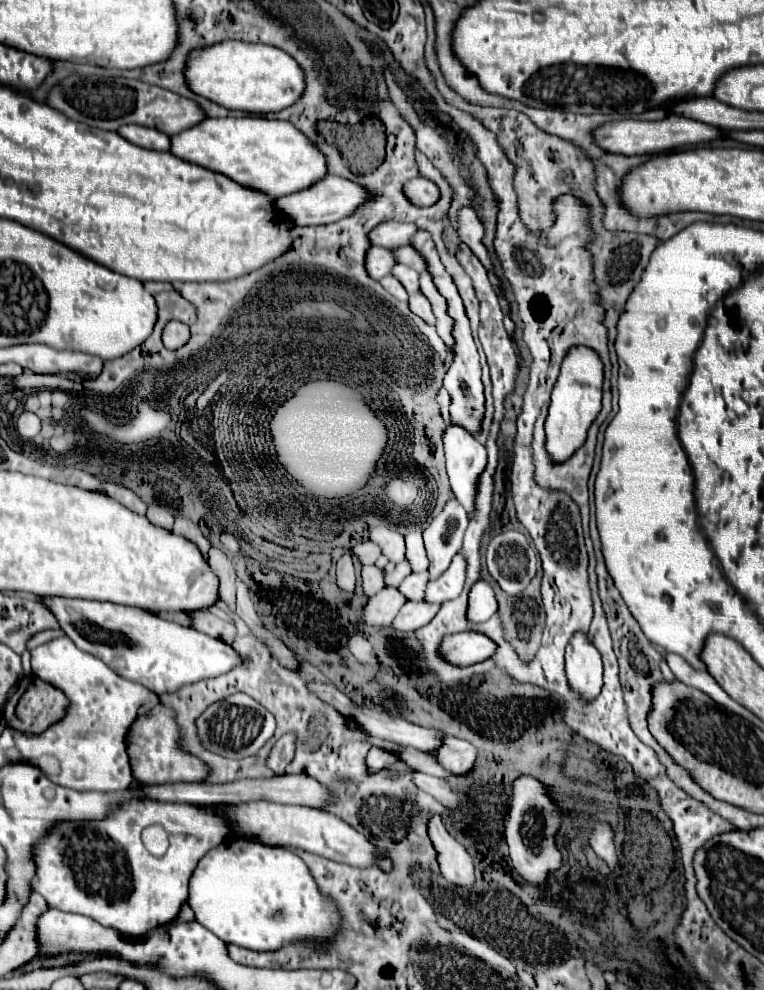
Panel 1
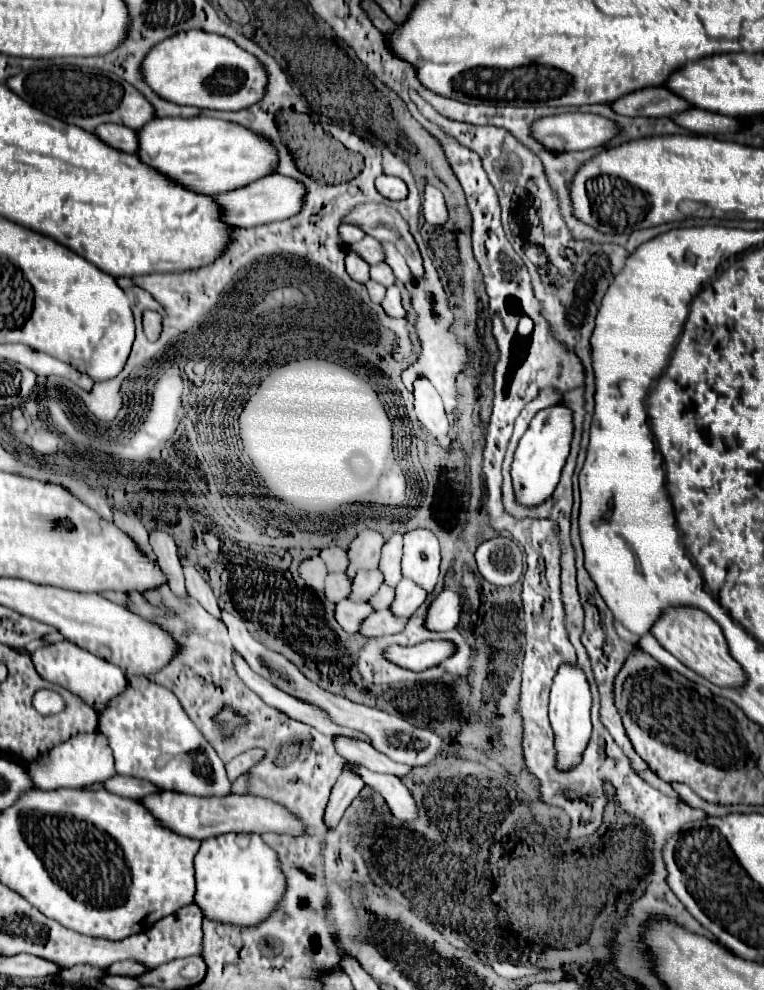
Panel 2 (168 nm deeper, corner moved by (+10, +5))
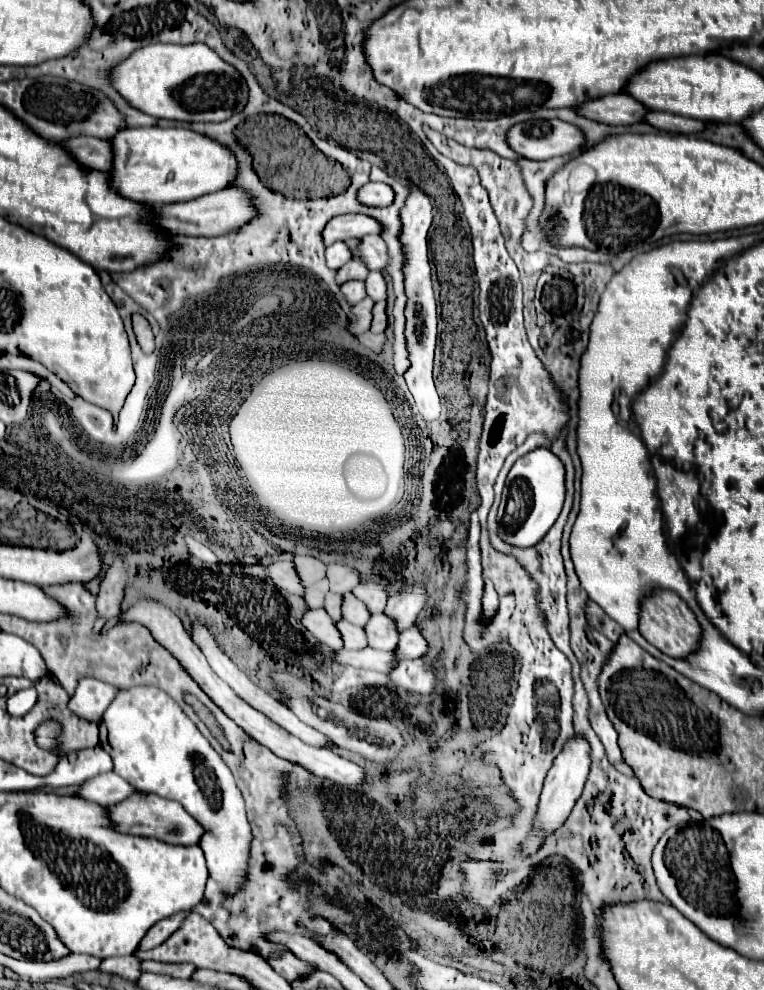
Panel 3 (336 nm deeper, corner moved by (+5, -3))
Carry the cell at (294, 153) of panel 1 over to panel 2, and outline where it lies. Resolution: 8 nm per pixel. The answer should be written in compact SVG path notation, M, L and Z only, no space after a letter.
M158 118L138 130L140 158L160 168L168 178L184 184L188 190L206 194L224 194L236 188L244 188L250 182L276 174L276 148L256 132L218 118Z

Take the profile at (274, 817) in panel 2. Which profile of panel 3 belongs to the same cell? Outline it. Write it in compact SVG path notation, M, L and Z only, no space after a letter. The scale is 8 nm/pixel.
M135 792L133 796L129 796L129 800L121 802L121 804L113 804L105 808L109 812L109 820L113 820L113 824L117 824L119 832L125 834L133 834L133 836L147 836L147 838L159 838L165 840L167 844L199 844L203 828L199 826L197 820L193 820L185 808L175 802L175 800L165 800L161 796L155 794L143 794L143 792Z

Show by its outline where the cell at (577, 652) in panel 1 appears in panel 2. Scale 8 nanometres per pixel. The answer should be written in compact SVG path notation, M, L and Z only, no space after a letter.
M560 664L552 692L550 692L550 724L556 734L556 750L558 750L558 768L568 770L580 762L580 754L584 752L592 724L590 724L590 708L592 708L592 694L590 694L590 684L578 664Z

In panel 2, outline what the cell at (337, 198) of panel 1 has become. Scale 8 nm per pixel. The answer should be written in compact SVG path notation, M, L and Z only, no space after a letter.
M272 174L272 176L256 180L254 184L248 184L244 188L238 188L238 190L232 190L226 194L218 194L214 198L222 206L222 210L224 210L222 218L228 224L232 224L236 228L252 228L252 226L288 220L288 218L296 216L296 212L300 212L300 208L304 208L304 196L306 196L304 182L292 180L290 176Z

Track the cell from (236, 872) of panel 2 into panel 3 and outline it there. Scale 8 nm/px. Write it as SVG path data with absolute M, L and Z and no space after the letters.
M135 686L129 690L117 692L115 700L103 714L99 724L101 730L101 748L113 758L113 772L125 778L137 792L153 792L167 800L177 800L183 808L205 828L205 836L201 836L201 848L205 852L207 870L211 878L223 892L233 894L241 880L245 880L245 868L249 860L249 842L253 838L251 826L245 816L245 803L239 788L235 786L231 770L225 766L221 756L213 752L211 744L205 740L197 726L185 716L185 712L165 696L163 690L155 686Z

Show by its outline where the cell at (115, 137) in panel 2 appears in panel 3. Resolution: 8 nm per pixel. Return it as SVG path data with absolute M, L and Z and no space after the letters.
M75 136L69 140L59 142L61 148L65 148L77 164L89 170L109 170L111 168L111 144L101 138L93 136Z

